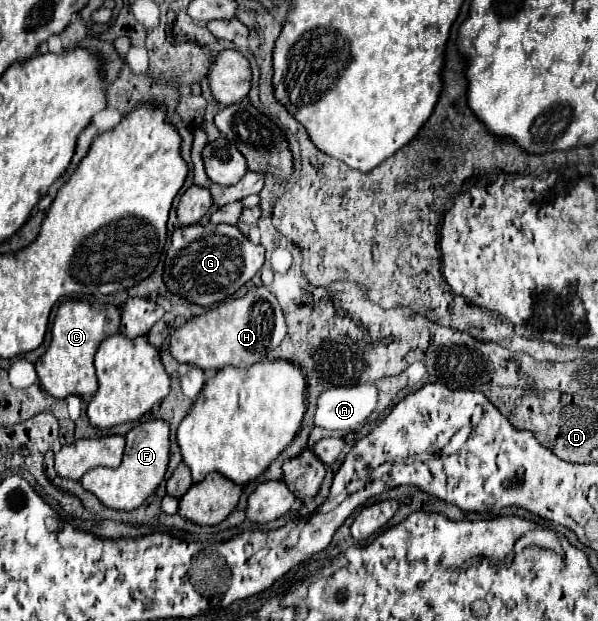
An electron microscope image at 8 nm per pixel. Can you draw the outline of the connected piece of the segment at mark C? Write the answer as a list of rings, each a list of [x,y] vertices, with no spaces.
[[[65,301],[59,305],[53,329],[51,345],[43,357],[37,359],[35,369],[39,375],[41,387],[55,399],[65,399],[69,395],[93,397],[97,391],[97,377],[93,367],[93,357],[101,341],[119,331],[119,309],[113,305],[93,307],[85,301]]]

